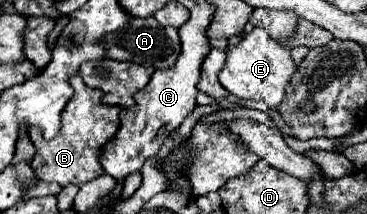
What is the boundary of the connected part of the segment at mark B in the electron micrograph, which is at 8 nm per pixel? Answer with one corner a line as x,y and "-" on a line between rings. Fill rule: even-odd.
80,75
70,79
74,87
74,97
70,99
68,107
64,107
62,113
62,131
52,139
46,141
42,137
42,131
32,127
28,131
28,137
32,139
36,147
36,155
32,159
32,167
38,175
38,179
44,179
46,183
60,183
60,187
76,183
78,187
90,179
96,179
104,175
104,167
100,163
100,155
104,147
116,137
116,129
120,127
120,106
109,106
100,103
103,93
91,89
82,81
-
93,102
93,103
92,103

